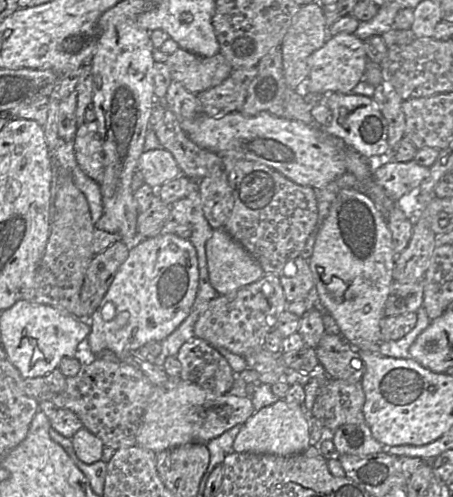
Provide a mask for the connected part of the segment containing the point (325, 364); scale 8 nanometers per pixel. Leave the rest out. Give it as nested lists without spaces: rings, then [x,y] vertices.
[[[325,333],[315,349],[320,362],[320,369],[328,378],[341,379],[349,383],[361,383],[365,370],[365,363],[359,355],[358,349],[350,345],[340,334]]]

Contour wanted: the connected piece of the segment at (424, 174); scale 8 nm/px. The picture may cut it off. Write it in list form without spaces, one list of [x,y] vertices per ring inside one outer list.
[[[392,161],[372,170],[374,181],[382,187],[388,196],[397,202],[404,194],[417,189],[429,176],[429,167],[408,162]]]

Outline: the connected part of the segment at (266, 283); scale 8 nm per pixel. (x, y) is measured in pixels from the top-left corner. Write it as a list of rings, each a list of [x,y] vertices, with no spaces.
[[[265,274],[256,282],[229,295],[212,299],[194,326],[194,335],[213,347],[223,347],[244,357],[255,348],[264,348],[264,339],[271,333],[279,316],[286,310],[287,301],[280,277]]]

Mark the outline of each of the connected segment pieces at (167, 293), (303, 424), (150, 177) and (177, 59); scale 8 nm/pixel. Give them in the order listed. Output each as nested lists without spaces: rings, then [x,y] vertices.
[[[165,234],[133,243],[99,307],[89,318],[91,332],[84,347],[98,356],[103,351],[132,353],[143,345],[163,341],[188,316],[198,285],[197,251],[189,239]]]
[[[283,399],[255,412],[242,426],[233,443],[237,453],[291,456],[306,451],[310,446],[309,424],[303,405],[290,405]]]
[[[164,148],[143,152],[138,160],[137,171],[142,174],[144,183],[153,189],[182,175],[175,159]]]
[[[181,48],[168,56],[166,64],[172,80],[195,95],[218,86],[233,70],[220,53],[213,57],[201,57]]]

